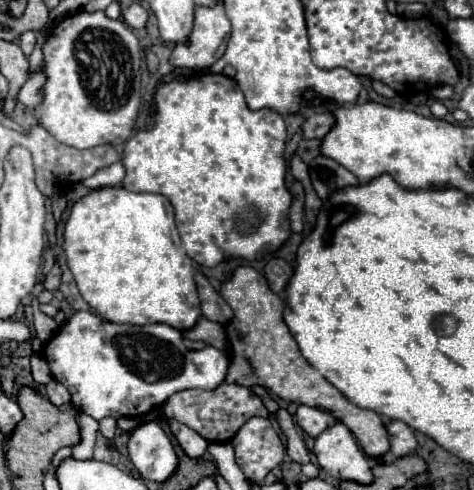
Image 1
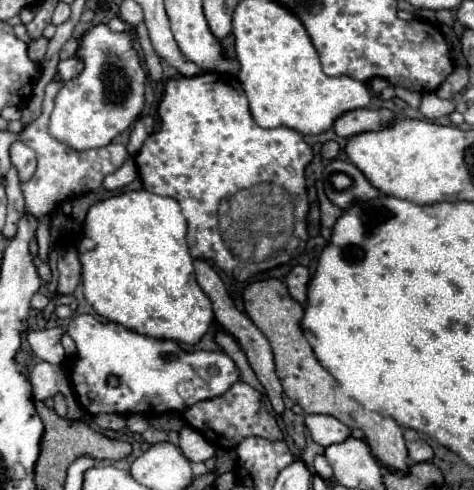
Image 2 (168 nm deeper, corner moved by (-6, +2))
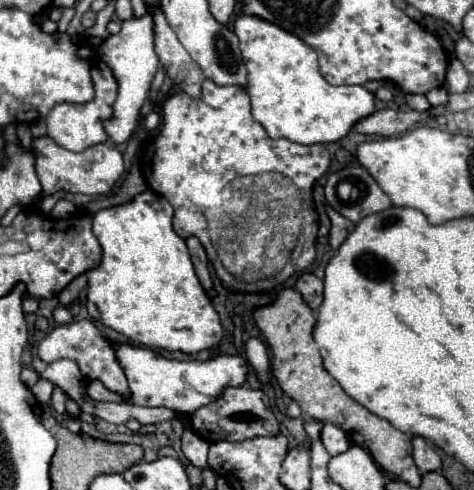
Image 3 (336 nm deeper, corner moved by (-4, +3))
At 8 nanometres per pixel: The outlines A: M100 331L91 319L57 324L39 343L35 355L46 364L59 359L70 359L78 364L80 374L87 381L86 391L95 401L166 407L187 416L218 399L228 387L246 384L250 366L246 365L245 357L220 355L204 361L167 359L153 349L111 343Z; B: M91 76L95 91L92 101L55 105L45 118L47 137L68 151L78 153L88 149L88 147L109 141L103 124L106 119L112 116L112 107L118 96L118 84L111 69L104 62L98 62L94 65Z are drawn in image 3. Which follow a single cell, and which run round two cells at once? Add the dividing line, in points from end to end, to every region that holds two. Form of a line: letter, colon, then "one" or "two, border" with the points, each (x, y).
A: two, border (113, 343), (130, 396), (122, 397), (96, 379), (87, 382)
B: one

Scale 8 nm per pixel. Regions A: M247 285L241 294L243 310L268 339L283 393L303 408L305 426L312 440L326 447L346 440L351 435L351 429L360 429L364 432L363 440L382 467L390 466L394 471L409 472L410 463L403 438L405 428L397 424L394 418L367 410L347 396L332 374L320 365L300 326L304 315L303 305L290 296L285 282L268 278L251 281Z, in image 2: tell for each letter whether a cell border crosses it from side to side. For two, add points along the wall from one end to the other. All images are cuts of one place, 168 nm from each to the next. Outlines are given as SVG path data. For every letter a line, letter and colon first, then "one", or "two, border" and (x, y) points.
A: two, border (305, 414), (325, 413), (333, 415), (350, 429)

